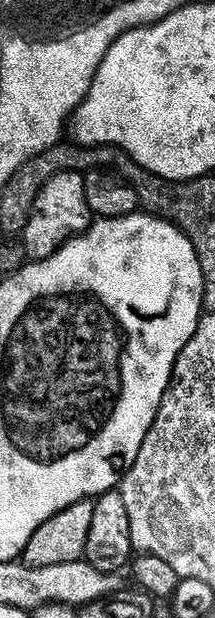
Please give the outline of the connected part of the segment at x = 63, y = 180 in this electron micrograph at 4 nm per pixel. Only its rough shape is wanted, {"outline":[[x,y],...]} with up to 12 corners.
{"outline":[[84,174],[54,176],[24,224],[27,256],[54,256],[94,221]]}

